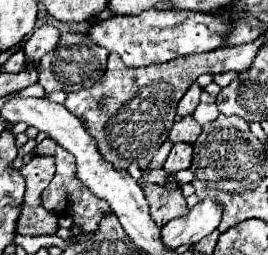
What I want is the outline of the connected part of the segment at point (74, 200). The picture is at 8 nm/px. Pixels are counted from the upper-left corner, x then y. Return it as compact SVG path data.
M51 138L43 140L37 148L35 148L35 154L49 154L55 158L57 162L57 172L55 172L55 178L51 180L51 184L47 186L47 190L43 190L41 194L41 204L43 208L49 208L49 210L57 210L59 214L65 212L67 208L67 214L75 214L75 224L79 224L83 228L83 232L91 232L97 228L99 220L109 212L109 206L107 202L103 202L101 198L95 198L89 194L87 186L83 186L83 182L79 182L77 174L75 174L75 160L73 160L73 154L67 154L67 150L63 150L57 142L53 142Z

